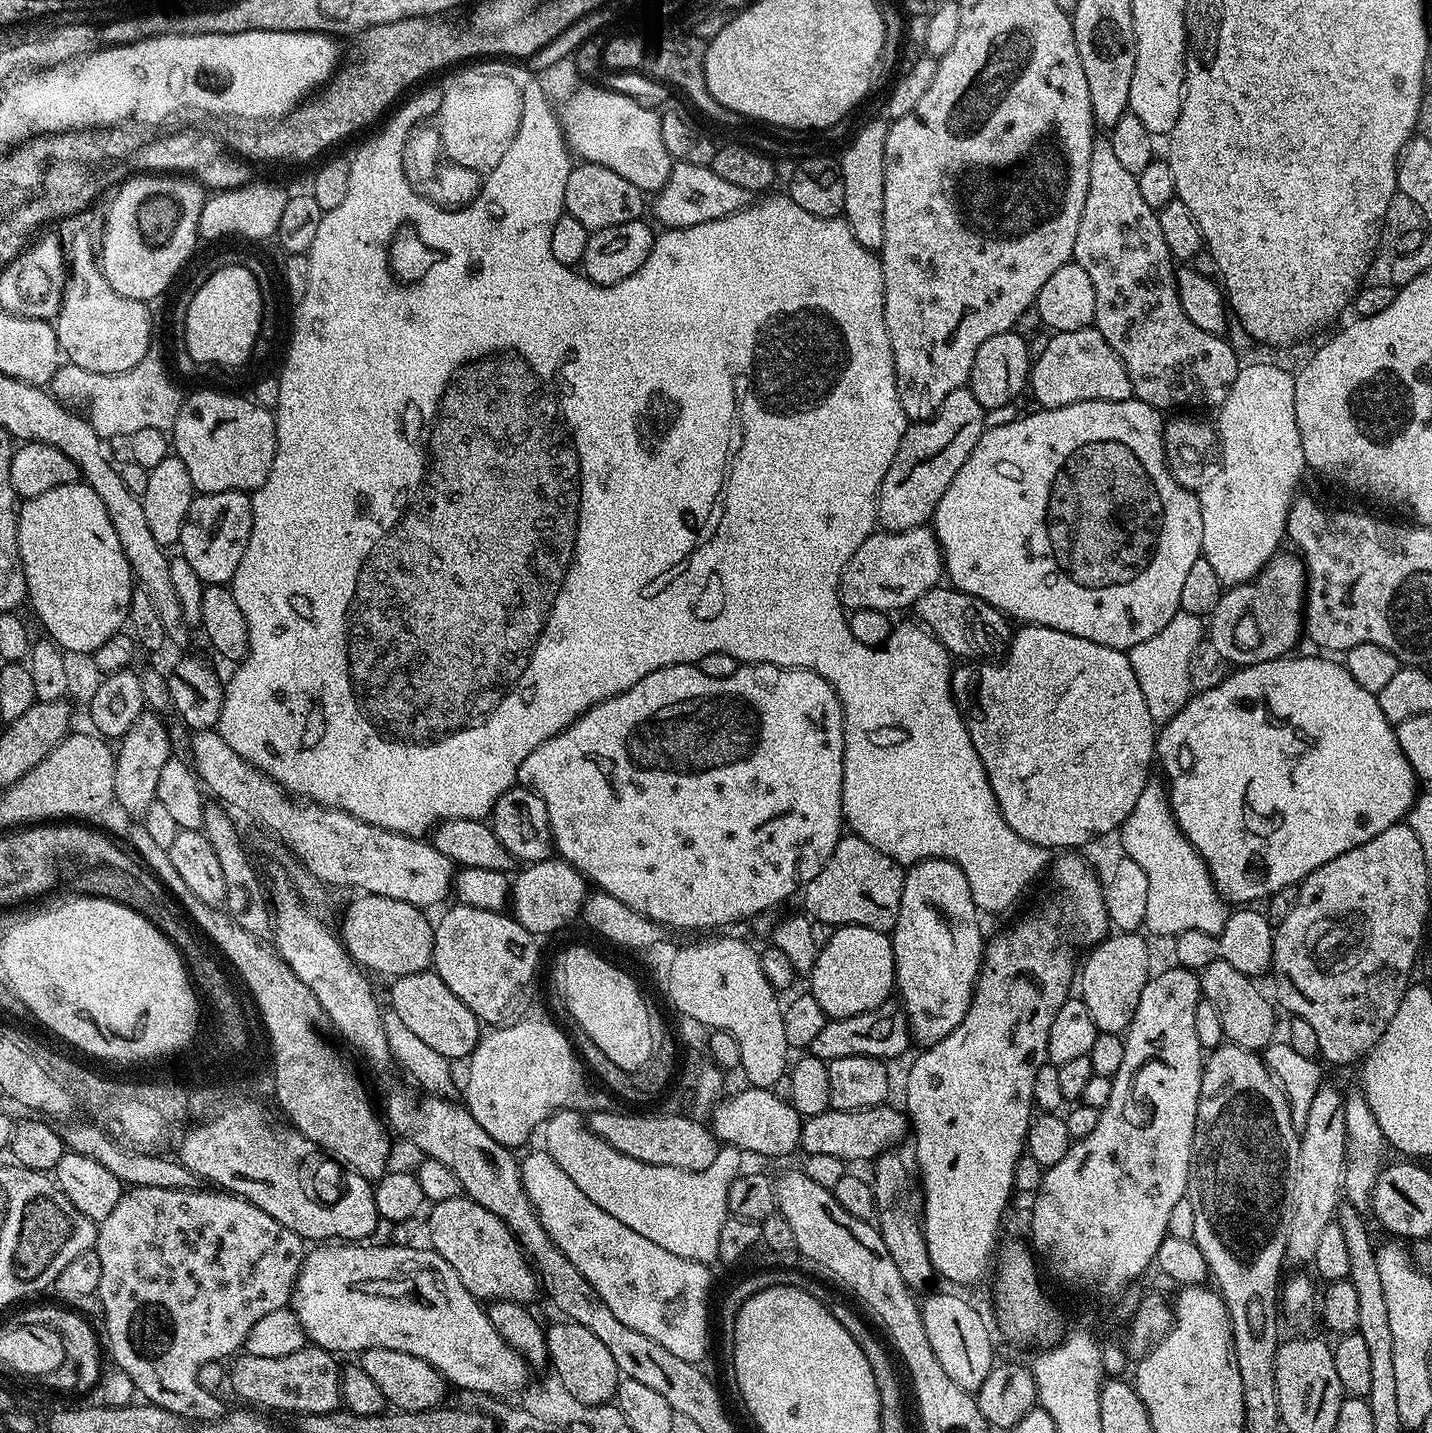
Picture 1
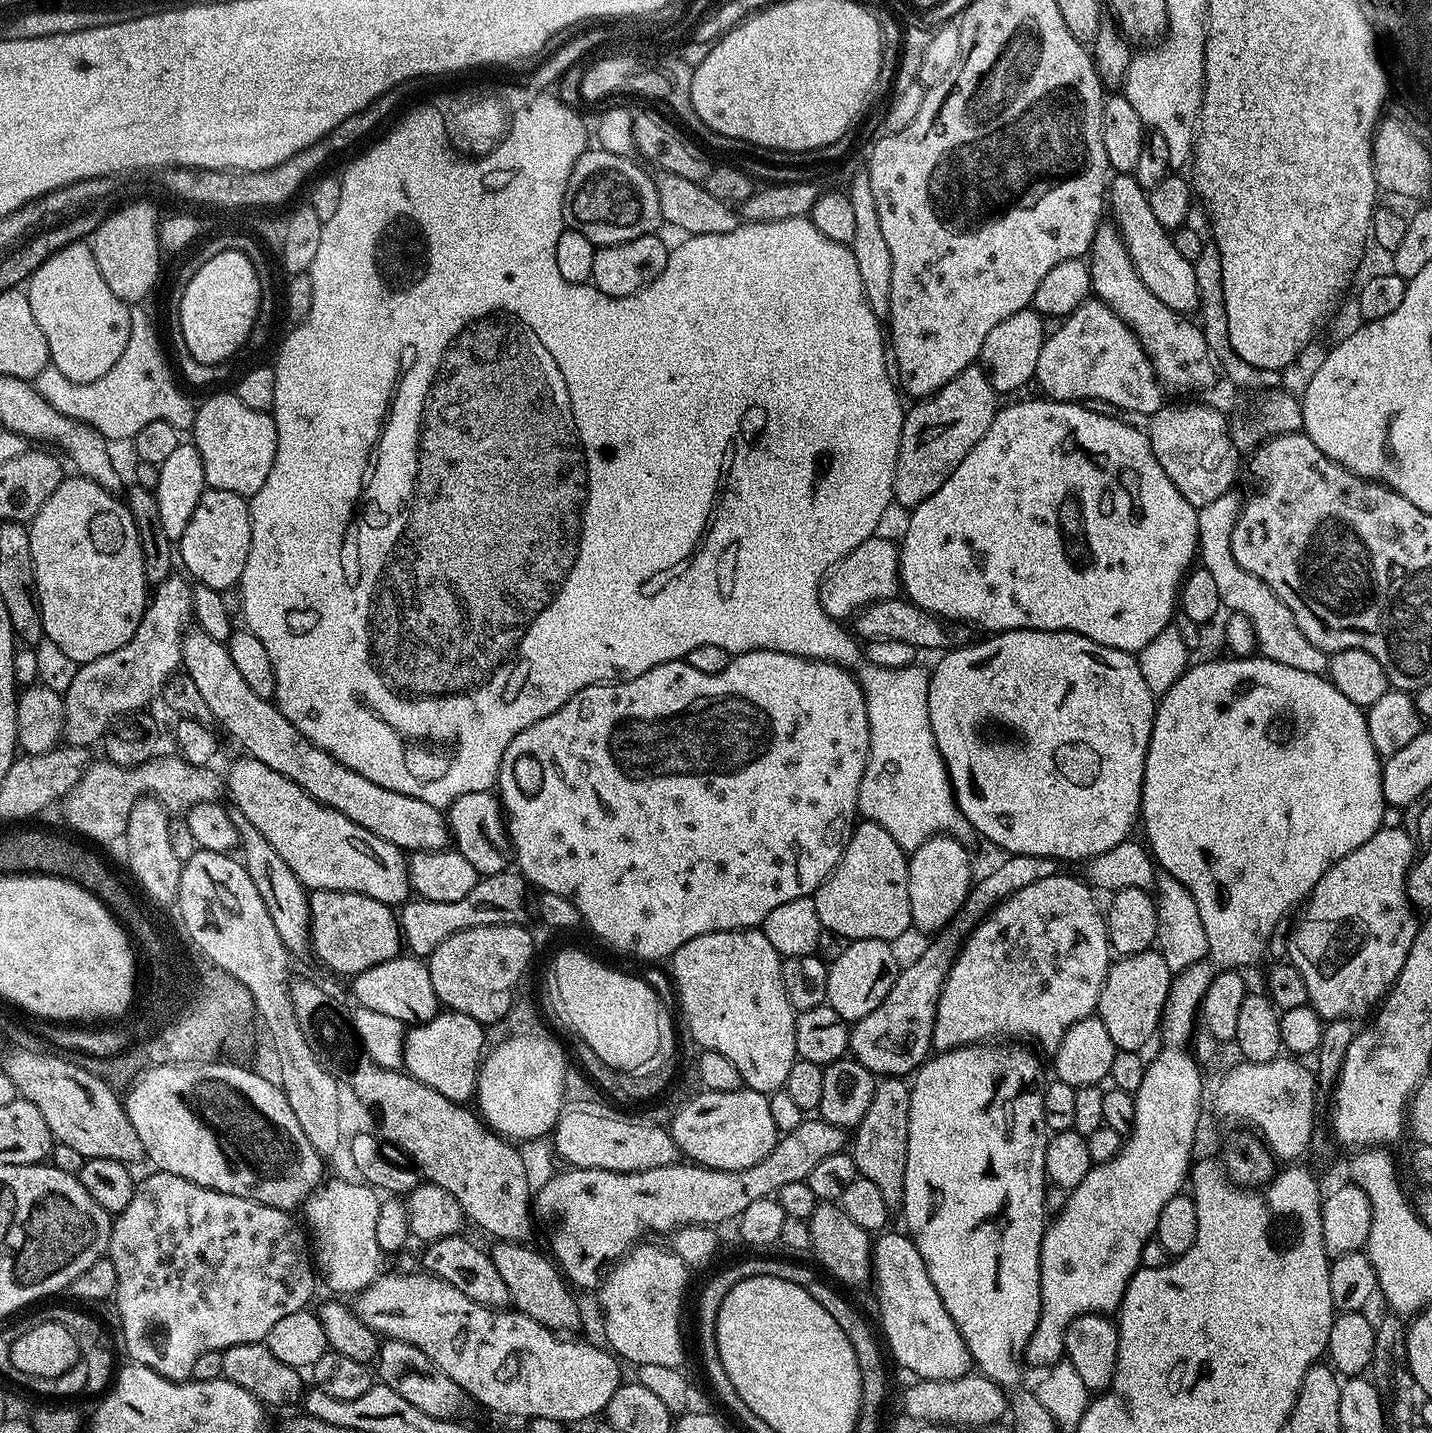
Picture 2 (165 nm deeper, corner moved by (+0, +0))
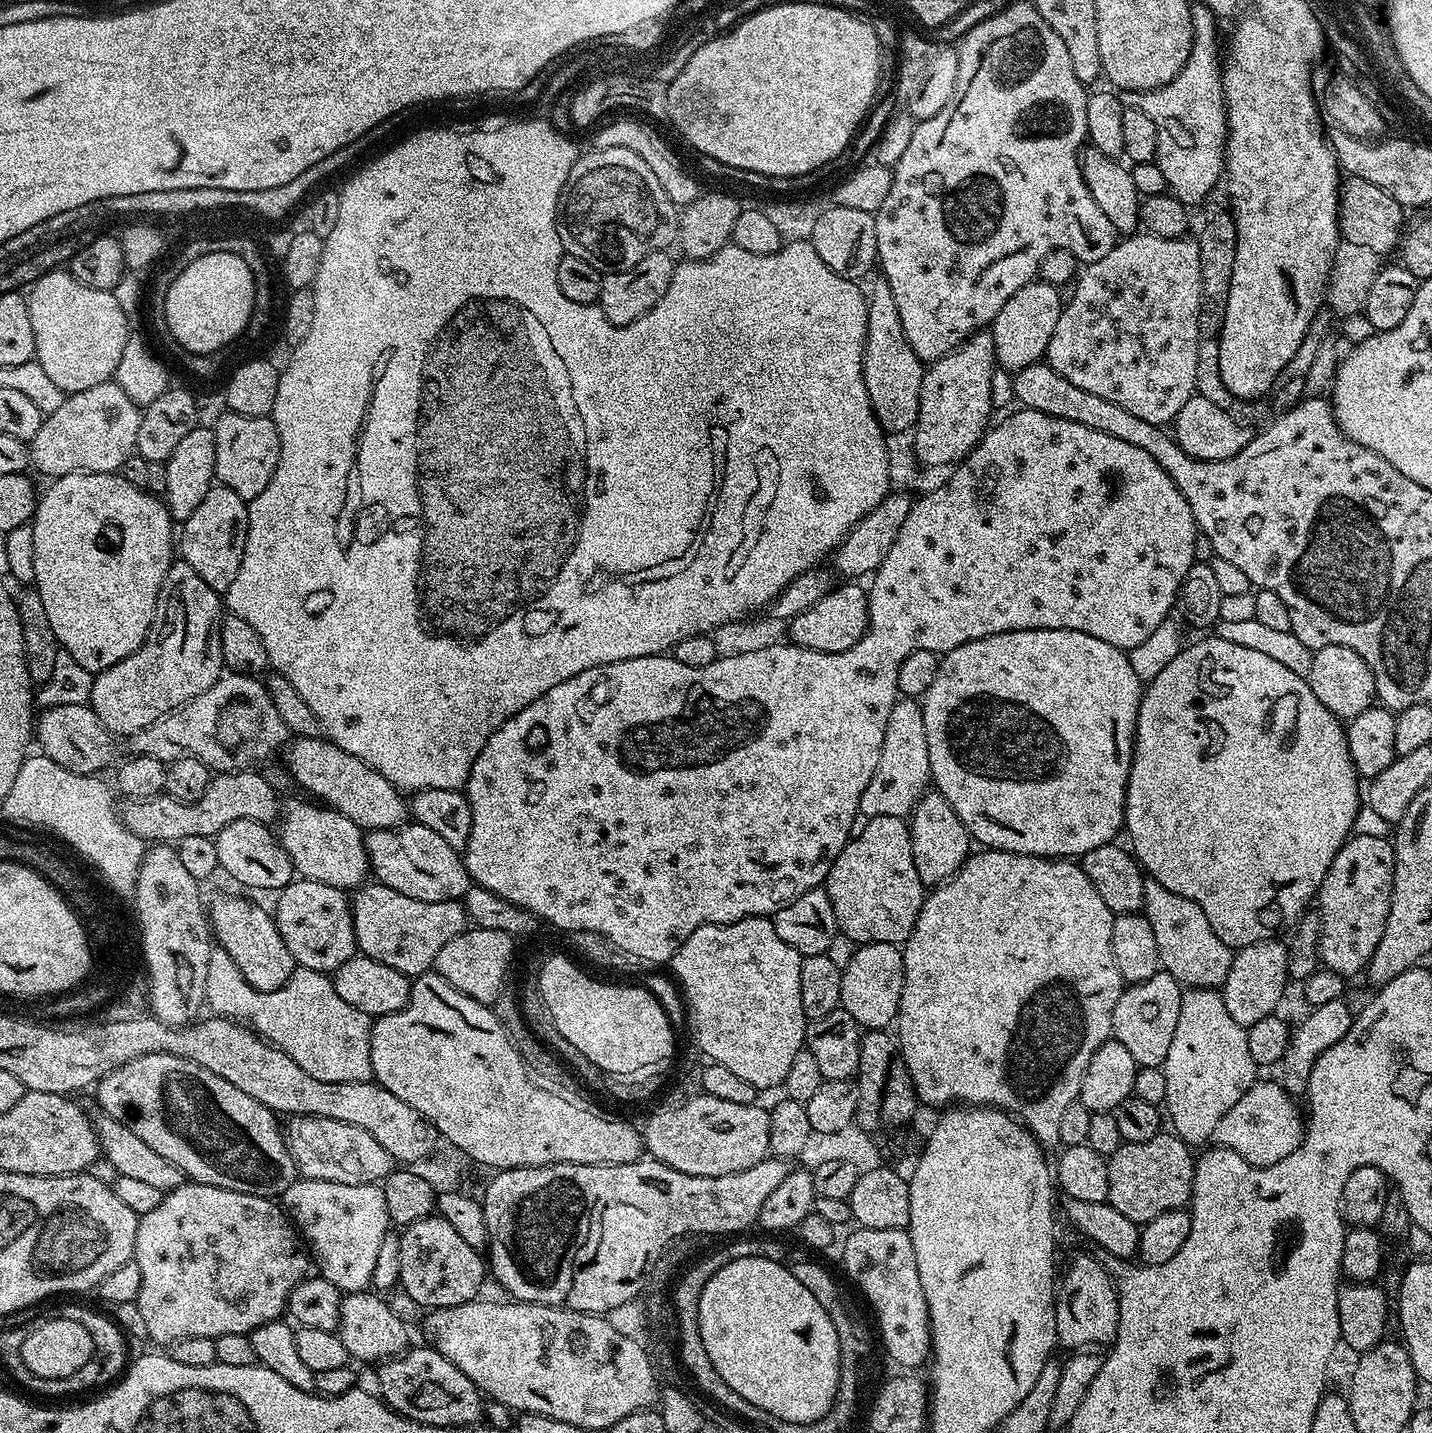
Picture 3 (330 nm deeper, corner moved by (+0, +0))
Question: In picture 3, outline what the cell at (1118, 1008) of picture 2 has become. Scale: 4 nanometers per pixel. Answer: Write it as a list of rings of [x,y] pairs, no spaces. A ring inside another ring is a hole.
[[[1163,970],[1156,972],[1154,978],[1146,978],[1146,982],[1127,985],[1121,992],[1112,1015],[1112,1036],[1122,1042],[1126,1050],[1130,1050],[1130,1055],[1140,1068],[1163,1065],[1170,1050],[1170,1041],[1174,1039],[1181,995],[1181,984]]]

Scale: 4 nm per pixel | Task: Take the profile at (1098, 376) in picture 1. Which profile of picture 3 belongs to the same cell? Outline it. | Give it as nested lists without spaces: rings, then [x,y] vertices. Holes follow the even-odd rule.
[[[1128,234],[1117,242],[1106,254],[1106,258],[1098,258],[1098,262],[1087,265],[1077,275],[1072,297],[1067,297],[1062,314],[1058,318],[1058,326],[1054,326],[1054,338],[1050,338],[1050,346],[1046,353],[1046,362],[1059,376],[1066,378],[1078,390],[1090,390],[1090,394],[1098,394],[1098,398],[1106,398],[1106,402],[1115,402],[1122,410],[1130,410],[1137,418],[1145,422],[1168,426],[1175,421],[1178,410],[1186,406],[1186,402],[1196,392],[1196,371],[1198,370],[1198,346],[1200,345],[1200,313],[1202,311],[1202,293],[1200,291],[1200,246],[1195,239],[1158,238],[1151,234]]]

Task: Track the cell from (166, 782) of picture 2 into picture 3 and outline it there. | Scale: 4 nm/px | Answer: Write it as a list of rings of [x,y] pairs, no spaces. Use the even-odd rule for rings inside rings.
[[[259,771],[222,772],[213,775],[206,786],[206,794],[198,802],[178,802],[173,796],[161,794],[149,800],[134,800],[122,808],[125,827],[145,842],[175,845],[182,838],[194,838],[198,834],[216,837],[230,822],[257,820],[259,824],[271,825],[282,808],[282,800],[276,790],[268,785]]]

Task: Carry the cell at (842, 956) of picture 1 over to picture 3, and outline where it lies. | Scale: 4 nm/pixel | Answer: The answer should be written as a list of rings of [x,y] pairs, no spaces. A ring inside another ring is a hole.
[[[862,944],[842,968],[840,1007],[864,1030],[884,1030],[897,1019],[904,985],[904,954],[895,944]]]

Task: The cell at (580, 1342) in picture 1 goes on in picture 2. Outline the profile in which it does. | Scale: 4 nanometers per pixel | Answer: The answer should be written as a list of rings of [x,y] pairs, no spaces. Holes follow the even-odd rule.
[[[501,1240],[492,1245],[494,1246],[490,1248],[490,1255],[494,1267],[498,1269],[498,1274],[502,1274],[502,1279],[510,1290],[511,1307],[515,1311],[533,1316],[546,1327],[564,1334],[571,1333],[571,1328],[579,1326],[580,1308],[572,1297],[573,1289],[564,1279],[560,1269],[543,1251],[535,1252],[534,1249],[527,1248],[529,1245],[524,1242],[512,1243]]]

